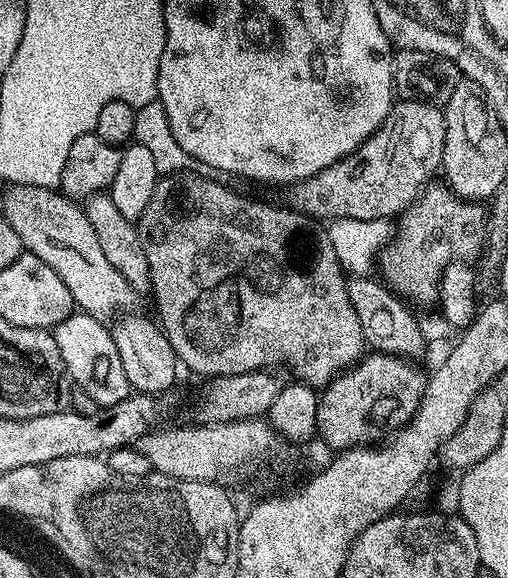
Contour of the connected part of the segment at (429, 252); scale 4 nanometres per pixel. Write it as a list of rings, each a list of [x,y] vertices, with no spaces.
[[[429,185],[421,191],[413,203],[399,216],[394,227],[391,242],[379,252],[378,262],[384,273],[385,282],[401,296],[407,299],[409,304],[432,303],[440,298],[440,278],[451,263],[473,261],[480,255],[480,250],[486,247],[486,211],[479,202],[471,199],[460,199],[447,185]]]

